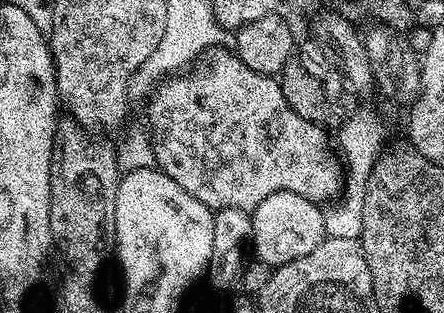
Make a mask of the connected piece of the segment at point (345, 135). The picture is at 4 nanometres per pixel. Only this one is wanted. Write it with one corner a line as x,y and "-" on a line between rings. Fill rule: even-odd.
359,110
345,117
341,121
341,128
342,133
339,134
338,140
336,136
336,148
340,153
341,163
344,165
344,191
337,203
333,205
335,208
326,212
326,231
330,236
358,240
362,234
362,215
364,214
368,178
372,174
372,166
378,161
384,148
382,120
374,112

